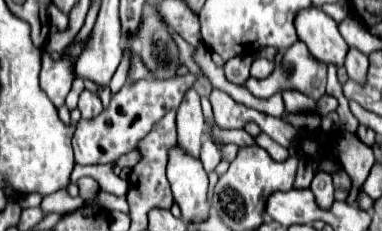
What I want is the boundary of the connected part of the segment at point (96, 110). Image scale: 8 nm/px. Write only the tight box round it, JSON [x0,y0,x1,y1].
[78,90,102,118]

